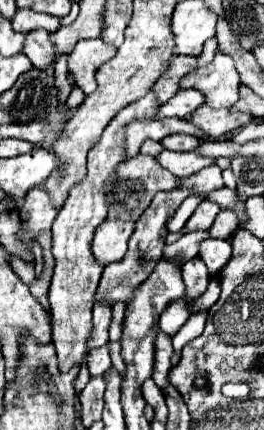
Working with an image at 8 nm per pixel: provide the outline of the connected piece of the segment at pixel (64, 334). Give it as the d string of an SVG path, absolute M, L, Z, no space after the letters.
M148 91L142 99L126 105L118 115L106 125L98 143L88 151L88 175L76 187L72 187L70 197L66 199L64 207L60 209L54 225L52 225L52 253L54 253L54 275L52 285L48 291L50 299L50 313L52 313L52 343L58 355L58 371L68 371L76 365L82 365L88 357L88 341L92 335L92 305L94 295L98 289L98 281L102 277L104 265L94 259L92 253L92 239L94 231L104 219L108 217L108 203L106 203L106 183L110 175L114 175L118 163L126 161L126 125L134 119L148 119L154 117L160 109L160 103L154 91Z

